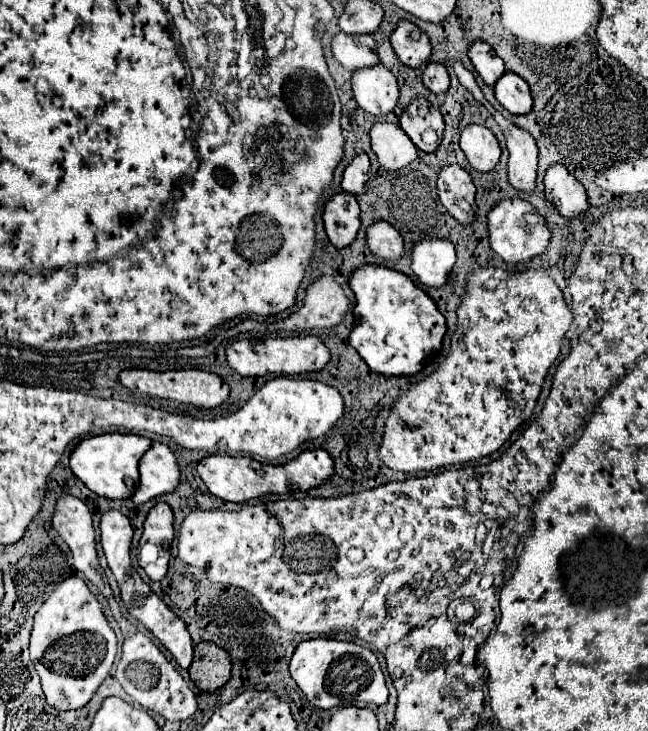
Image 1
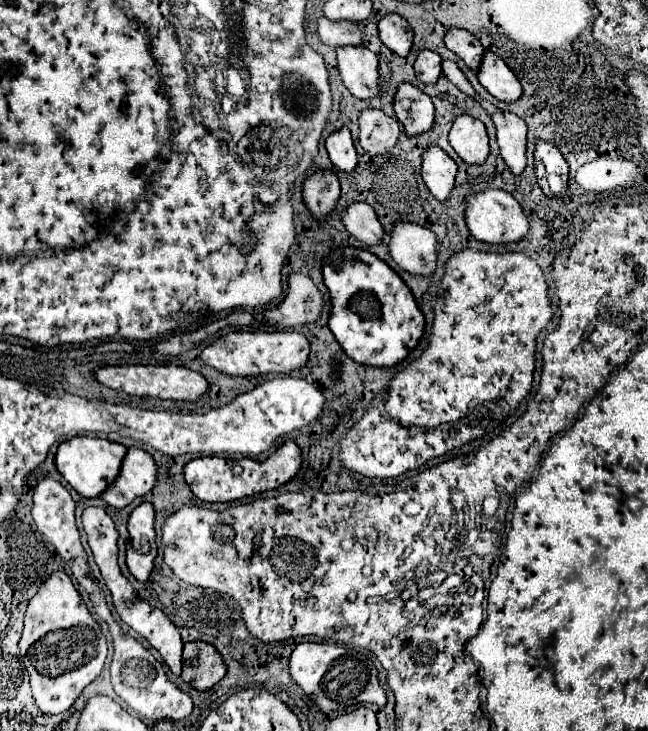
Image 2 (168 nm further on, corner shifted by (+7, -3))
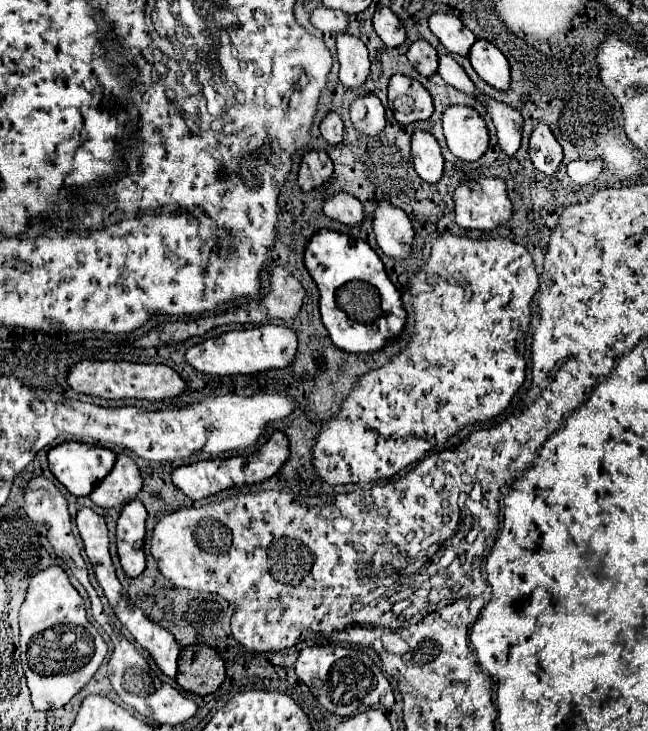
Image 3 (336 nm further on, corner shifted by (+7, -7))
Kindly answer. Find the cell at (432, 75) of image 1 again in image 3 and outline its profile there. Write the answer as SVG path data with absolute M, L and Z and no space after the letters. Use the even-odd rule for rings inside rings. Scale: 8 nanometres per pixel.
M426 40L412 42L406 56L422 76L432 76L438 68L438 52Z

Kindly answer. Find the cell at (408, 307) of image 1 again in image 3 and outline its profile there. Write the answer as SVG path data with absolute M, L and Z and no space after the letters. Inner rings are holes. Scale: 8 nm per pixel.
M316 230L312 238L308 240L304 248L304 266L312 280L318 286L320 294L320 314L322 314L322 324L326 326L332 342L346 352L374 352L380 350L390 338L400 336L406 320L406 312L400 302L400 292L396 286L388 280L384 272L384 264L378 258L378 254L360 238L348 242L346 232L336 232L336 230Z

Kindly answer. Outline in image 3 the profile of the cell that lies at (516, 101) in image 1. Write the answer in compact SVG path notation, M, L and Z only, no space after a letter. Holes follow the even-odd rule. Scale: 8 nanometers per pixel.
M478 38L470 48L468 58L482 80L486 80L490 86L498 90L508 90L510 66L506 56L496 46L492 46L488 40Z

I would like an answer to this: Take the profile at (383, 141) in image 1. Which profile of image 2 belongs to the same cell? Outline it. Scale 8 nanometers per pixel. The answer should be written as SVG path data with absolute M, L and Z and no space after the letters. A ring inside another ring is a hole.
M366 108L360 118L360 146L372 156L388 156L402 134L400 122L382 110Z

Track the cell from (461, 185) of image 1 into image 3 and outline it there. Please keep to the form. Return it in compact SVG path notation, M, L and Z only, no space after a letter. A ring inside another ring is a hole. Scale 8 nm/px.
M414 130L412 132L412 158L416 174L428 184L436 184L444 170L444 158L440 146L430 132Z

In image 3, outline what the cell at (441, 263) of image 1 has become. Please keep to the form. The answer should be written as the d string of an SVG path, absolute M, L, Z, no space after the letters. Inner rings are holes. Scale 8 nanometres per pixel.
M384 200L376 202L372 228L376 234L378 246L386 256L390 258L410 256L412 242L414 242L414 228L404 210Z

